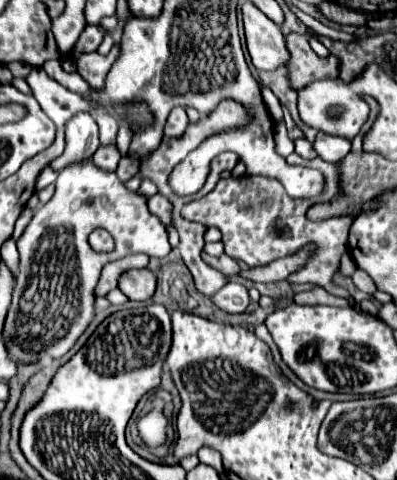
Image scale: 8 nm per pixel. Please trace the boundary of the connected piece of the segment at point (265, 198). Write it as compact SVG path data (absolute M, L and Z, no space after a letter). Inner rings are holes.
M245 175L221 179L215 191L183 205L181 215L189 221L203 223L205 227L217 227L223 233L225 253L237 261L243 261L247 267L271 263L275 259L281 259L283 255L289 255L291 251L299 251L299 247L307 243L317 243L317 253L313 255L311 263L303 267L299 275L291 275L289 281L319 285L325 291L347 299L349 305L355 307L355 299L349 295L349 291L333 283L333 275L339 269L339 259L347 251L347 231L353 223L353 217L339 217L313 223L305 215L313 203L317 203L317 197L309 199L289 197L281 181L273 177Z

